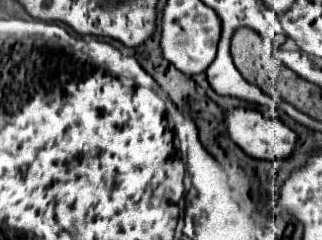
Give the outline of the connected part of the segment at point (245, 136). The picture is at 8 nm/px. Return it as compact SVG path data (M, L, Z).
M236 108L228 114L230 138L252 158L286 160L296 148L298 136L280 120L266 118L256 110Z

